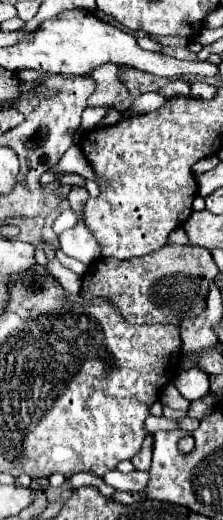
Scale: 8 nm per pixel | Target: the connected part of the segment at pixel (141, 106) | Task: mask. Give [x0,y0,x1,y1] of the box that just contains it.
[120,93,164,115]

